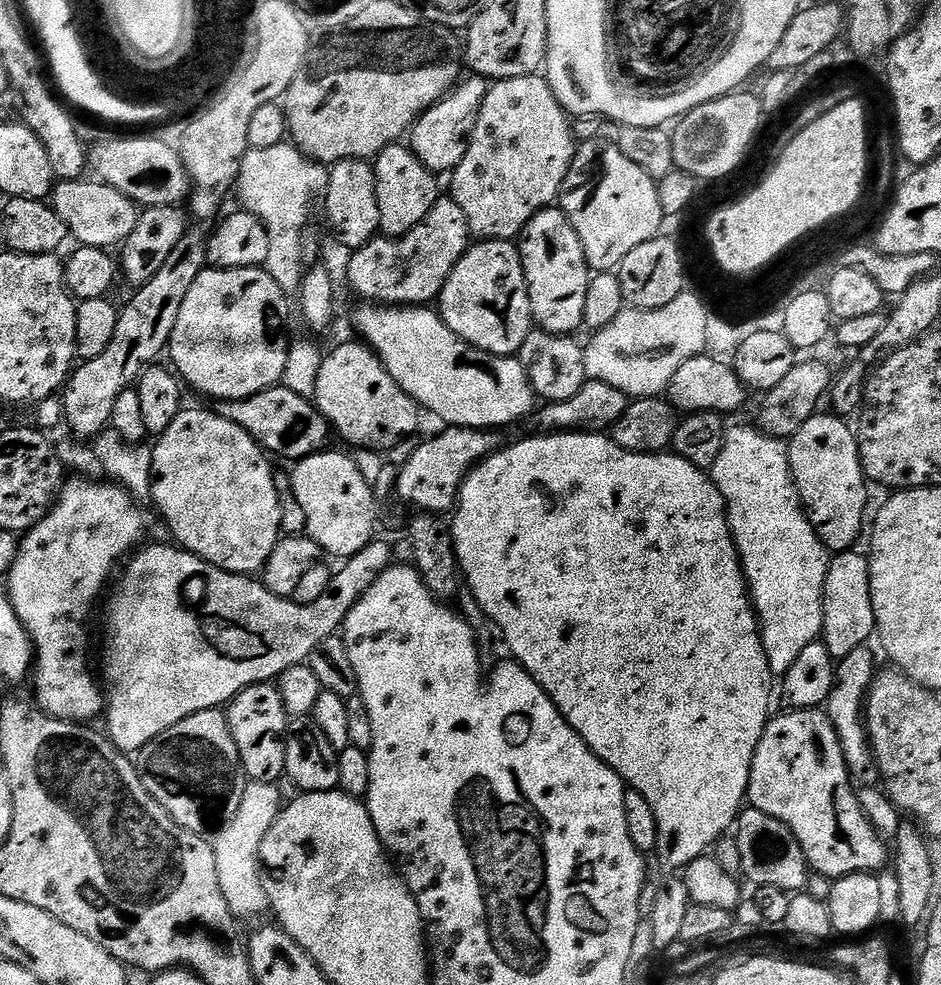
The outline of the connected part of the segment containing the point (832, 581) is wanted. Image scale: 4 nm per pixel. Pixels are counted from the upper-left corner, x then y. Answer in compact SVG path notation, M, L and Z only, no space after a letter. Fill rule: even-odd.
M849 550L833 555L832 565L828 568L828 573L822 576L822 603L818 608L818 632L822 637L824 649L829 656L839 658L850 654L850 650L858 650L865 647L874 632L872 623L872 603L868 597L868 561L863 555L859 556L856 550Z

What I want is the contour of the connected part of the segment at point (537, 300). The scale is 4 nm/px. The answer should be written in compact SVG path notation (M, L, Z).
M549 206L535 215L523 228L519 237L519 253L527 286L531 319L541 324L545 333L567 337L583 323L585 292L590 279L582 263L580 240L559 207Z

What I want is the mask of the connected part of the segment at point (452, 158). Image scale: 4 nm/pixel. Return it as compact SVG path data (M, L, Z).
M471 79L465 84L457 83L443 100L439 100L433 108L429 108L410 129L410 137L412 136L410 151L429 173L451 173L452 169L460 165L466 154L468 137L476 125L476 115L480 113L480 103L484 100L486 91L483 79Z

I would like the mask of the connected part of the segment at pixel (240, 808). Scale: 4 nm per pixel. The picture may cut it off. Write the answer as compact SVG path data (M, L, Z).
M252 782L230 818L221 823L221 830L212 842L218 870L219 888L228 903L229 913L236 919L248 918L265 909L266 896L259 876L257 855L261 842L282 809L276 786L270 782Z

